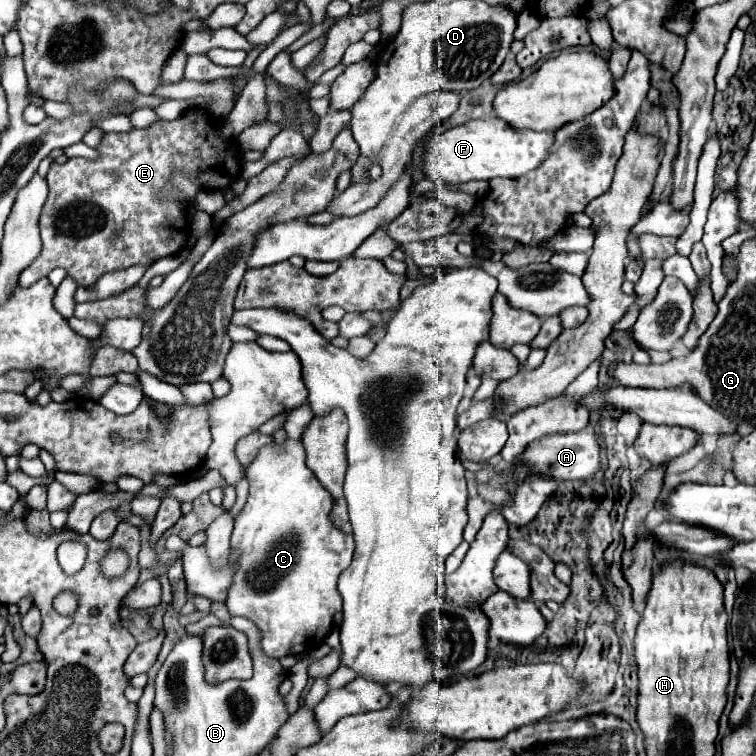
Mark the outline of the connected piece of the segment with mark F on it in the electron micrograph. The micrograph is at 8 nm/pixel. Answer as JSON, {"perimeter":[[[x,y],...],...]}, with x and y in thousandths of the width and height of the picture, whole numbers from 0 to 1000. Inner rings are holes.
{"perimeter":[[[648,153],[622,159],[611,167],[601,167],[566,185],[561,201],[561,230],[577,243],[608,243],[622,238],[648,238],[656,233],[683,235],[704,222],[712,222],[722,209],[722,198],[733,188],[733,175],[683,172],[667,159]]]}

